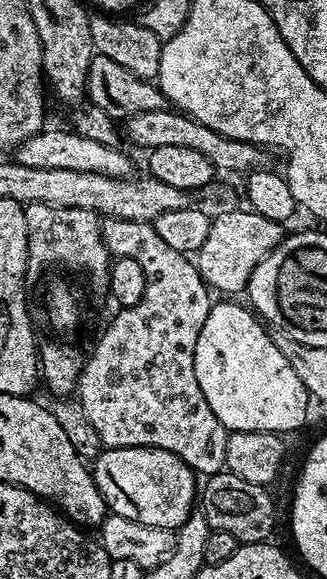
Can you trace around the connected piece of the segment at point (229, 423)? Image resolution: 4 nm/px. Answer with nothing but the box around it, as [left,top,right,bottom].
[195,299,311,433]

